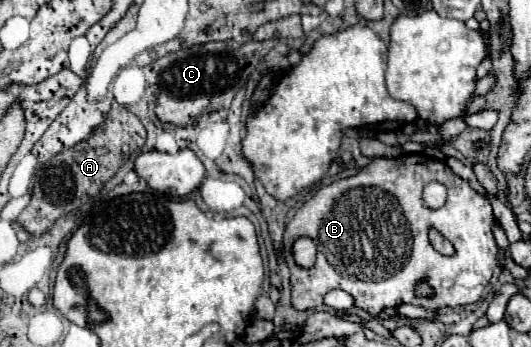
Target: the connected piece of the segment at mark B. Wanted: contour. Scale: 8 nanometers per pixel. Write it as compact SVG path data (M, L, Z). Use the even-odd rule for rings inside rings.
M415 154L415 156L403 156L403 158L373 158L373 162L371 162L367 168L363 168L357 176L351 176L351 178L345 178L345 180L337 180L337 182L333 182L333 184L329 184L329 186L323 186L311 200L307 200L307 202L295 212L293 220L287 224L285 234L283 234L283 244L285 244L287 264L289 264L289 268L291 268L291 288L293 288L293 290L291 290L291 294L293 294L293 300L291 300L291 302L293 302L293 308L297 308L297 310L317 310L317 308L323 306L323 296L325 296L329 290L333 290L333 288L341 288L341 290L349 292L349 294L353 296L353 300L355 300L355 306L361 308L361 310L365 310L365 312L369 312L371 316L377 316L377 314L381 314L385 308L397 308L397 306L401 306L401 304L423 306L423 308L433 310L433 312L439 310L439 308L443 308L443 306L465 306L465 304L473 304L473 302L477 302L477 300L481 298L481 294L483 294L485 286L489 284L491 274L493 274L493 270L495 270L495 266L497 266L497 242L495 242L493 232L491 232L493 222L495 222L495 218L493 218L493 210L491 210L489 198L483 196L483 194L479 194L467 180L459 178L457 174L453 174L453 172L449 170L449 166L445 166L445 164L441 164L441 162L423 162L423 158L421 158L419 154ZM433 180L445 184L445 186L447 186L447 192L449 192L447 204L445 204L443 208L439 208L439 210L427 208L427 206L423 204L423 200L421 200L421 190L423 190L423 186L429 184L429 182L433 182ZM431 228L435 228L437 232L441 232L441 234L455 246L455 256L443 256L443 254L439 254L439 252L429 244L429 230L431 230ZM301 236L311 238L311 240L315 242L315 246L317 246L317 260L315 260L313 268L301 268L301 266L297 266L295 260L293 260L293 242L295 242L297 238L301 238ZM423 278L429 280L429 282L431 282L429 286L435 290L435 294L433 294L431 298L419 298L419 296L413 294L415 282L417 282L417 280L423 280Z

